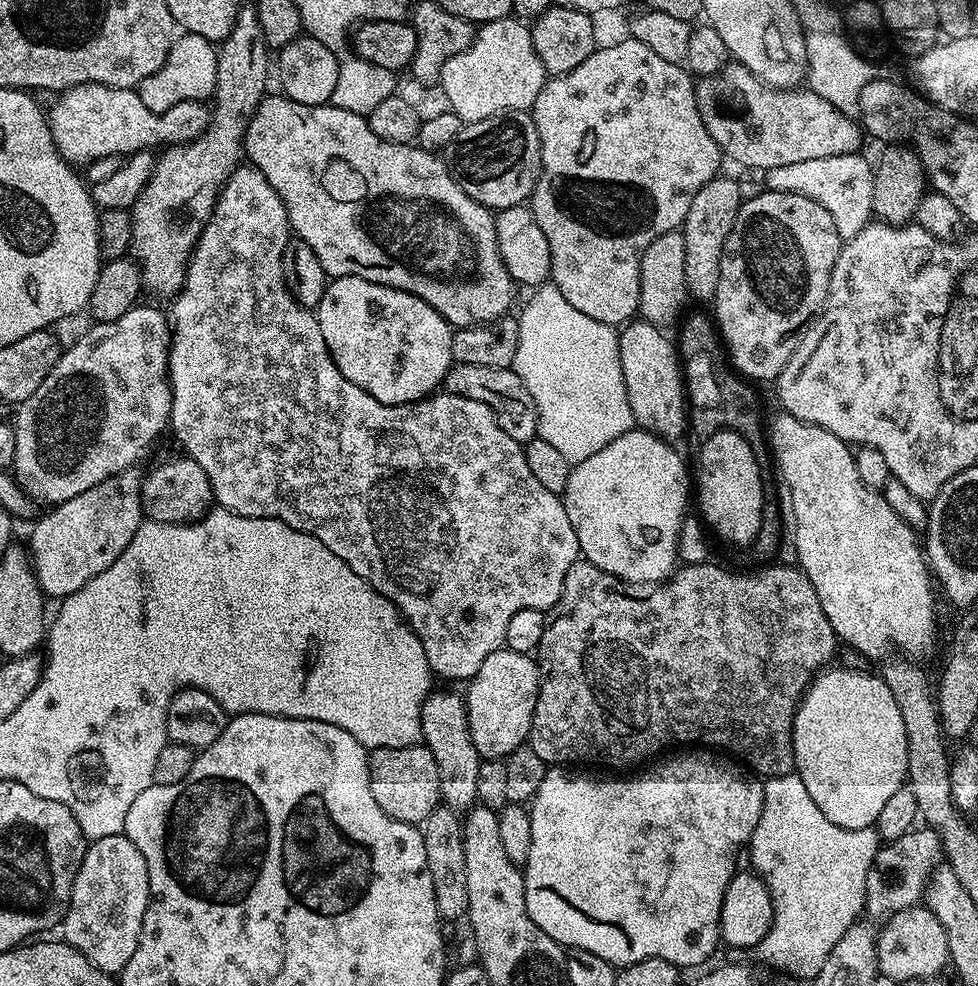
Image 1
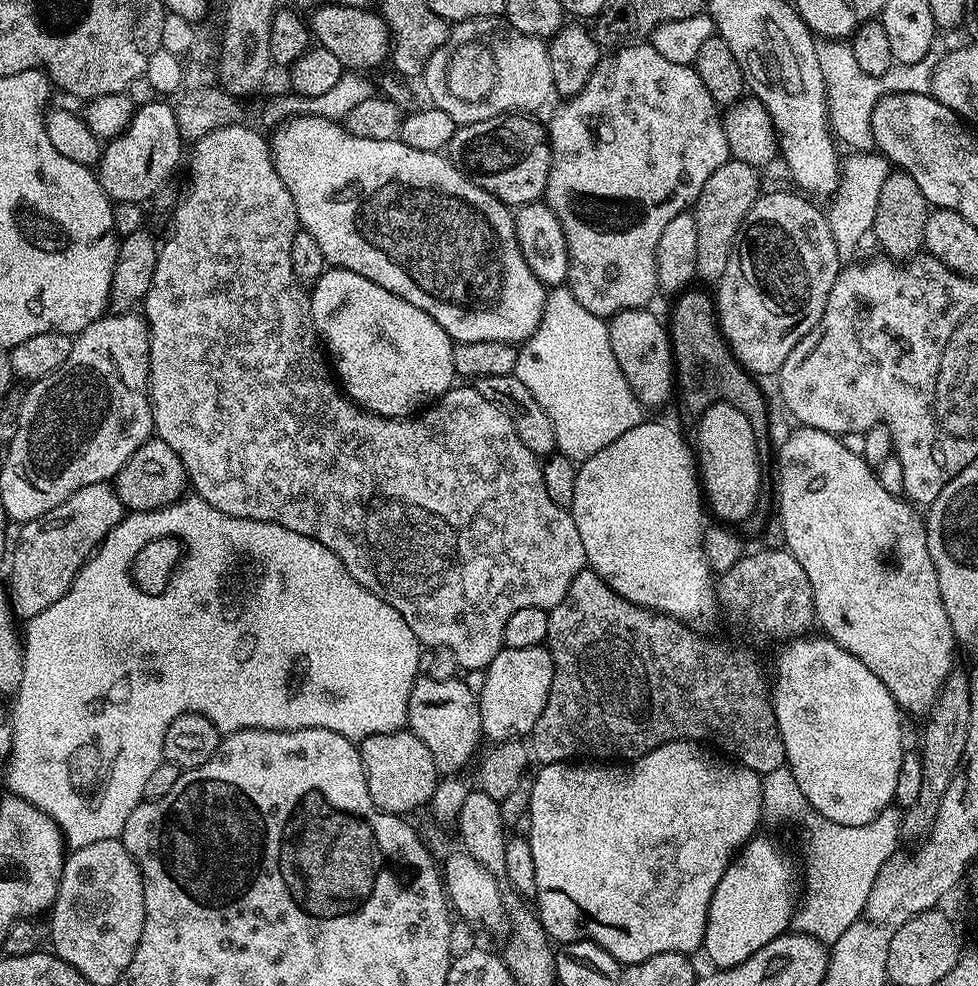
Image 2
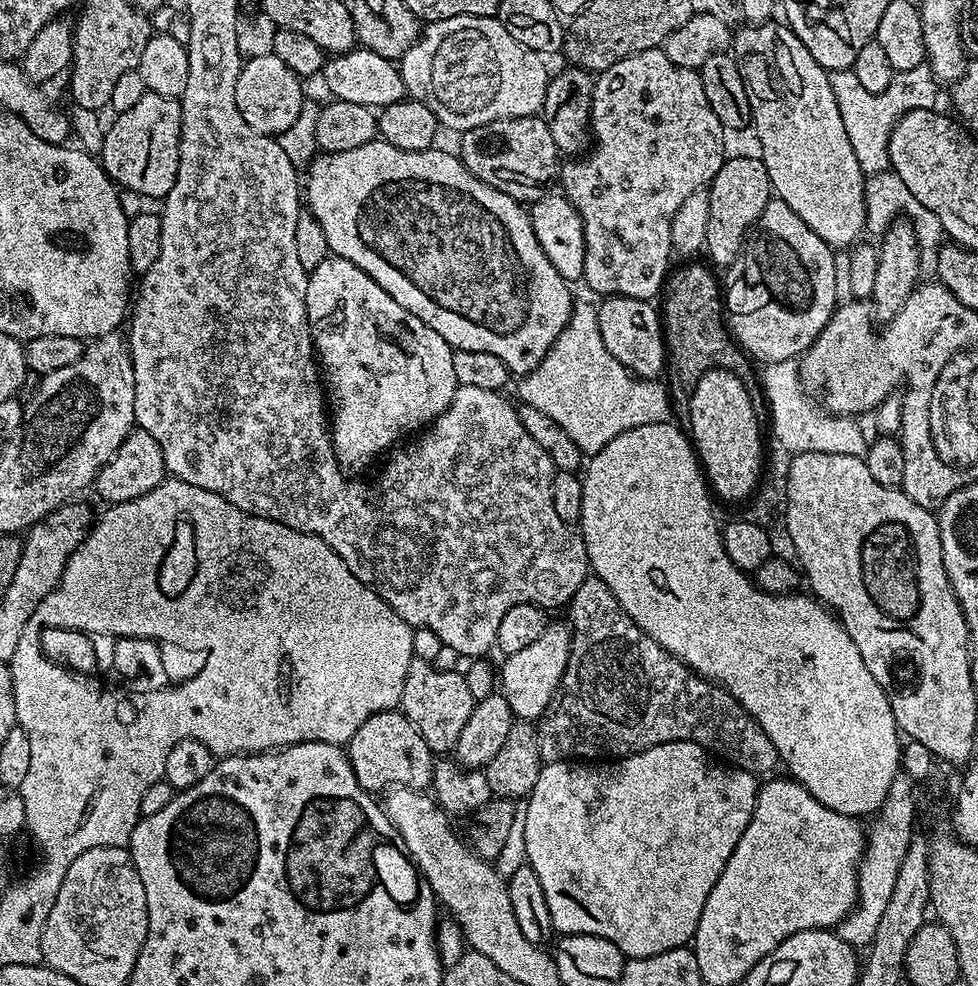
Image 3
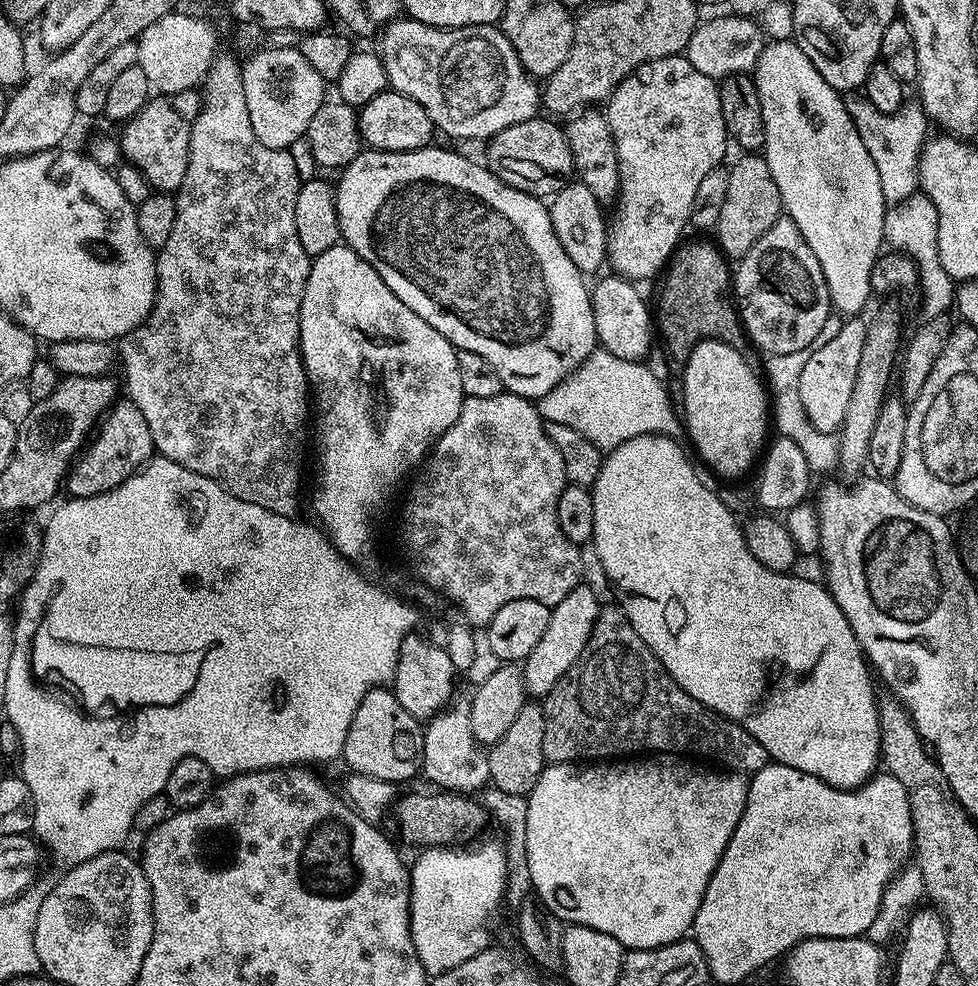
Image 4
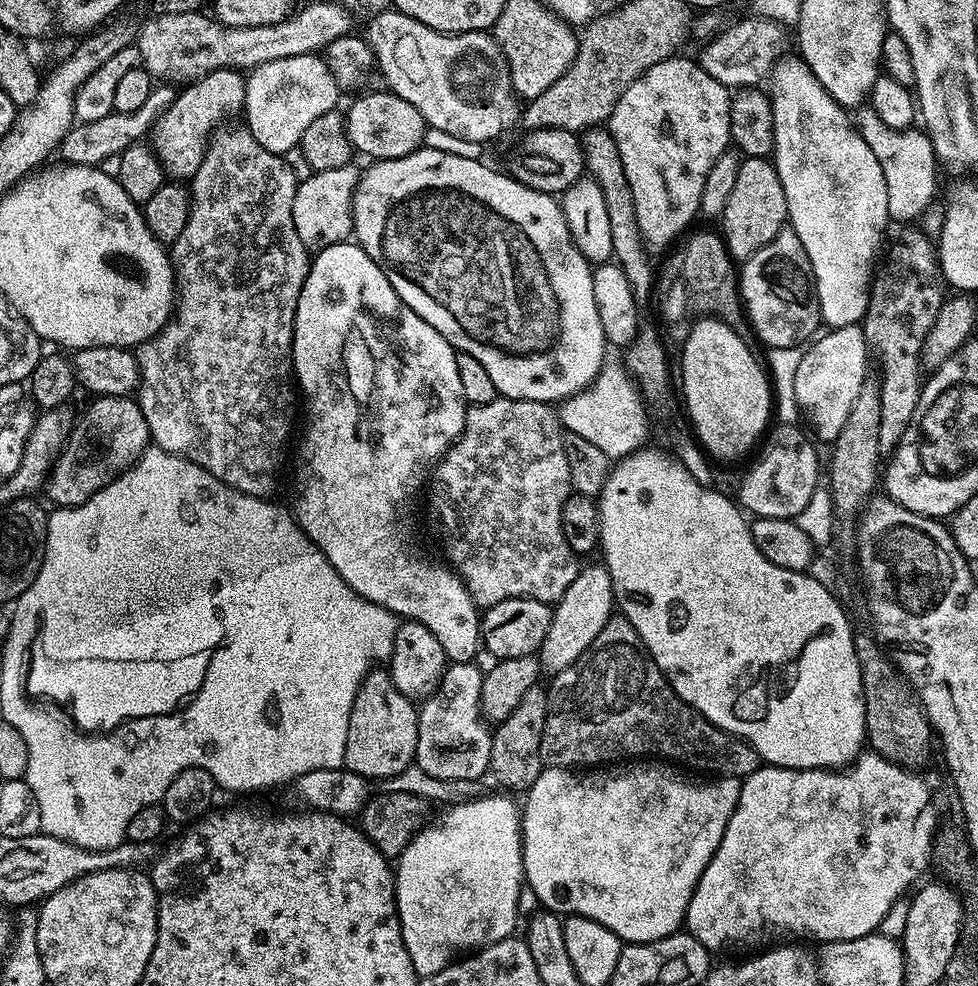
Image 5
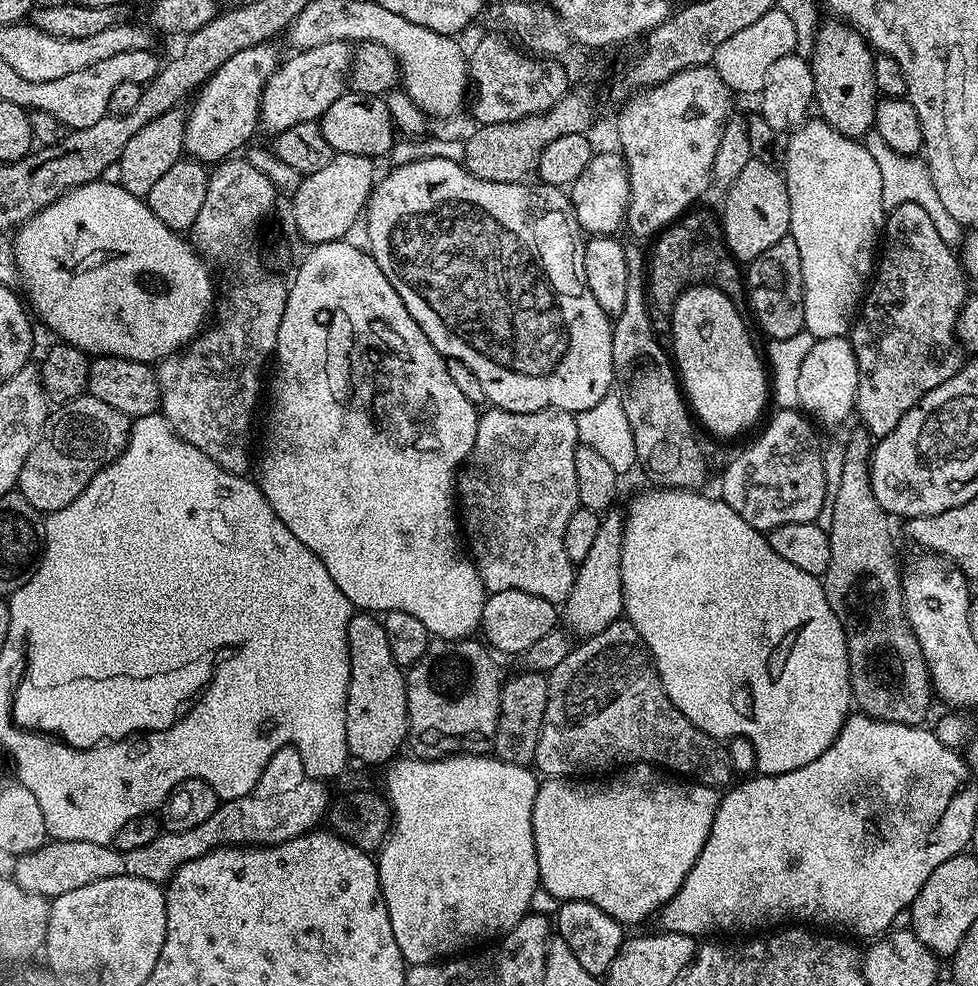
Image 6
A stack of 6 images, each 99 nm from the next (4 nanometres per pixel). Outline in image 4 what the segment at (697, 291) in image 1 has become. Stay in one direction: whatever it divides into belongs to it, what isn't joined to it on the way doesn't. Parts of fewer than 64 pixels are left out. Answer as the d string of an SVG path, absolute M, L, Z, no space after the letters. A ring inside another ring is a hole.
M744 154L736 165L728 168L726 202L722 202L722 214L718 214L714 229L715 243L729 261L738 262L781 215L778 186L774 186L770 166L764 161L763 155Z

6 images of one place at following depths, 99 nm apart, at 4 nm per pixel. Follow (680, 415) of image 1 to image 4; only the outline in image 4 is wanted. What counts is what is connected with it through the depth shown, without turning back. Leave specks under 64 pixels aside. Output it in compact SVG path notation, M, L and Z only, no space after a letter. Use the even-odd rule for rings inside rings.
M615 274L607 275L601 275L601 280L596 285L593 283L590 288L594 330L599 347L614 354L614 358L643 361L644 355L652 348L652 336L654 340L654 316L650 304L640 297L636 289L639 287L633 281Z

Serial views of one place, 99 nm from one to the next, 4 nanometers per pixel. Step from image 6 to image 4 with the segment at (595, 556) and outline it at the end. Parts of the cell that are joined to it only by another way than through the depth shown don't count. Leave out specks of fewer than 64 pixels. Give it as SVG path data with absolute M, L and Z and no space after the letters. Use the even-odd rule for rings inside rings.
M578 586L562 598L562 602L551 605L550 623L546 626L538 646L530 650L530 654L522 661L524 669L524 691L529 697L543 698L554 690L554 686L578 662L578 654L586 646L590 634L594 630L594 622L598 618L602 601L585 586ZM537 696L537 697L536 697Z

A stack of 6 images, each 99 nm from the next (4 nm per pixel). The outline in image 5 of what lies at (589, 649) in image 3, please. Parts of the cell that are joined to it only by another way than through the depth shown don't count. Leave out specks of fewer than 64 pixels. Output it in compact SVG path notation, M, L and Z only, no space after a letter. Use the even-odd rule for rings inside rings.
M613 614L606 626L602 626L602 634L598 634L598 638L586 646L586 650L573 664L555 673L551 680L552 685L546 688L548 713L540 747L540 759L545 765L580 770L585 766L604 766L629 758L652 757L712 778L743 778L754 774L762 766L761 758L751 744L714 726L702 714L682 702L678 694L674 694L662 670L658 670L652 655L646 651L644 643L622 615Z

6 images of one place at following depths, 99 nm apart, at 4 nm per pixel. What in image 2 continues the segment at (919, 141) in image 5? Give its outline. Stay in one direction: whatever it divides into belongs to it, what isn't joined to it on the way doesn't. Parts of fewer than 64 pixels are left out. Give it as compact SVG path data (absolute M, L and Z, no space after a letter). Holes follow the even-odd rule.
M942 32L936 35L934 42L931 43L931 50L926 54L926 58L921 62L914 63L893 63L891 70L881 76L866 74L862 66L855 61L854 52L851 45L843 41L822 40L816 45L816 53L818 54L818 66L821 67L823 84L826 86L827 102L828 102L828 121L832 127L833 135L844 145L850 147L848 149L856 152L871 151L875 144L873 142L873 114L874 106L882 97L888 96L890 93L929 93L932 89L934 70L937 69L938 63L956 47L959 47L957 33Z

